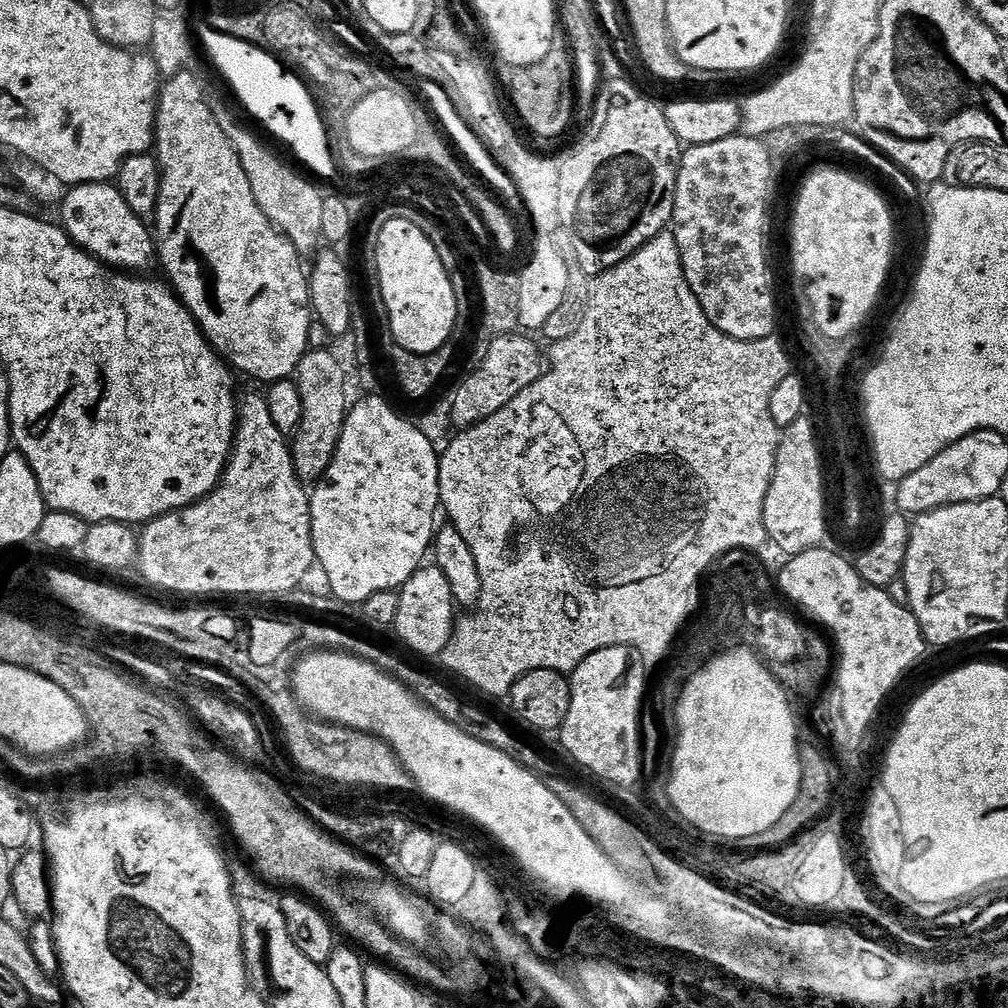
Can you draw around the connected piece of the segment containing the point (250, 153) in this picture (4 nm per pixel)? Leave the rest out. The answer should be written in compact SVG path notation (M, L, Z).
M213 101L211 103L212 114L218 126L224 133L226 140L234 147L234 152L242 164L242 170L246 173L246 178L250 183L250 190L254 195L254 200L258 202L259 209L267 216L267 220L277 228L281 235L287 237L302 256L313 255L318 249L318 244L322 242L322 202L323 195L304 179L294 174L290 169L282 166L268 151L264 150L259 142L252 138L251 134L240 128L235 120L230 116L229 110L222 104Z

